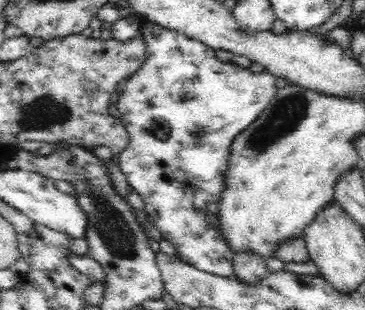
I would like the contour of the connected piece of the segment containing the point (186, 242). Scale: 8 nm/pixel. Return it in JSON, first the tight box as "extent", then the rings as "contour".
{"extent":[115,20,279,277],"contour":[[[144,20],[141,37],[146,45],[146,59],[144,59],[142,67],[126,80],[124,85],[125,90],[119,93],[118,101],[115,103],[120,112],[120,121],[125,125],[126,131],[128,132],[128,143],[118,153],[117,164],[124,175],[126,175],[129,189],[136,191],[142,198],[142,201],[145,203],[147,215],[158,228],[163,239],[174,244],[176,254],[181,262],[192,265],[200,271],[211,272],[213,275],[234,277],[234,257],[236,251],[232,249],[230,242],[223,237],[221,230],[218,227],[211,227],[211,224],[208,223],[208,207],[206,205],[208,203],[219,203],[223,198],[223,191],[227,186],[227,173],[229,172],[232,144],[242,131],[258,119],[258,116],[263,113],[267,105],[270,105],[270,102],[274,99],[276,92],[279,90],[276,86],[277,76],[270,71],[263,70],[260,73],[255,73],[248,70],[248,68],[235,65],[232,61],[221,61],[216,57],[216,51],[211,50],[206,43],[192,39],[191,36],[184,35],[183,32],[172,31],[156,25],[154,22]]]}

